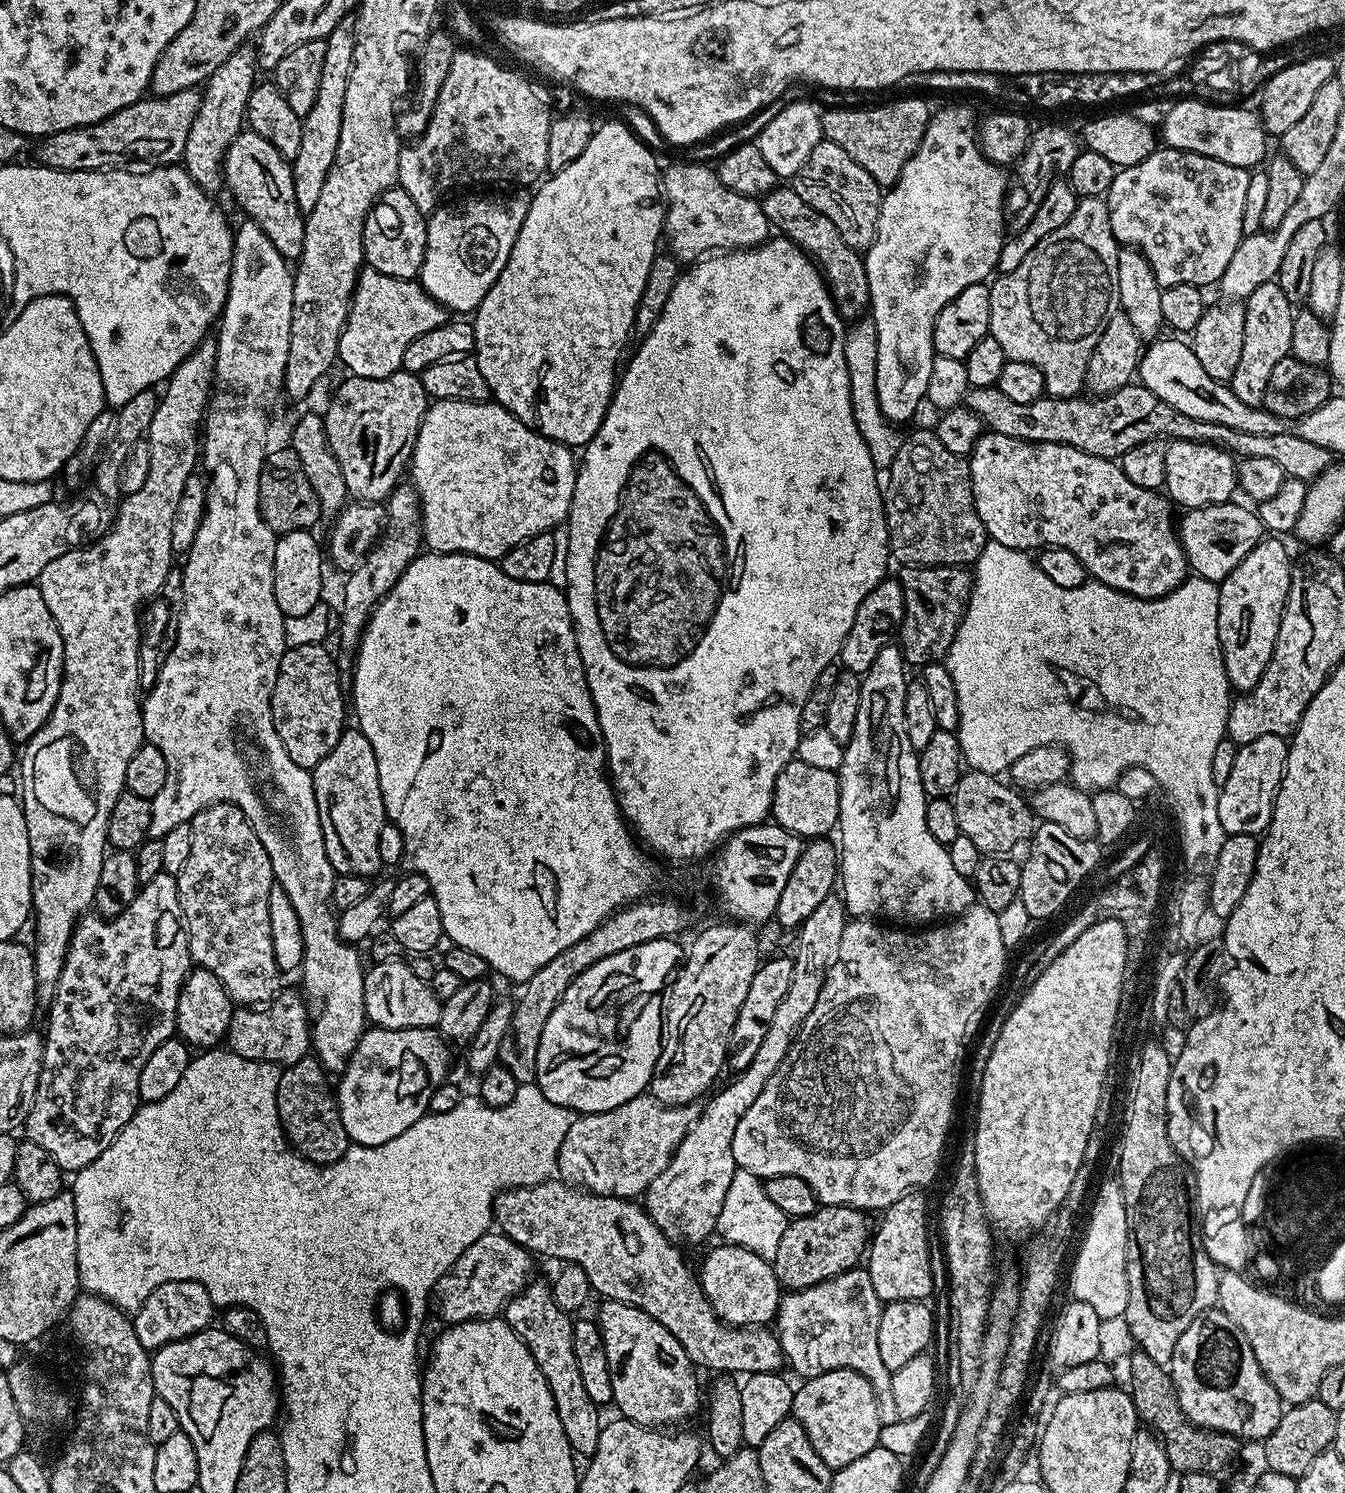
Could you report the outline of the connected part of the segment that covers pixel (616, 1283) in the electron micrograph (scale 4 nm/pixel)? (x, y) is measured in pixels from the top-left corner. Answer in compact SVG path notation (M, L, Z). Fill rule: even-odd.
M549 1178L541 1184L506 1188L498 1193L492 1204L492 1219L499 1231L528 1249L529 1253L582 1266L597 1297L617 1300L650 1314L650 1318L666 1326L666 1330L678 1338L682 1350L686 1350L697 1369L709 1368L712 1374L751 1374L780 1372L785 1367L784 1351L775 1331L764 1326L733 1328L714 1314L704 1291L700 1289L697 1273L688 1269L683 1254L672 1245L675 1243L648 1217L639 1203L622 1197L600 1196L567 1184L560 1178Z

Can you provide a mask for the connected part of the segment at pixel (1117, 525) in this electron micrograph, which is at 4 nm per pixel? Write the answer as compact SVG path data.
M985 431L976 439L967 461L978 518L982 518L989 540L1021 550L1065 548L1088 568L1093 581L1144 600L1170 594L1189 579L1188 559L1180 545L1174 516L1172 520L1169 497L1151 488L1134 486L1116 460L1098 458L1065 444L1035 444Z

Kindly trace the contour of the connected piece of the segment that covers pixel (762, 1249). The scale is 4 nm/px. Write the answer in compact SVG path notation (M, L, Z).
M737 1168L734 1178L730 1178L730 1190L726 1190L726 1202L722 1202L722 1214L718 1214L716 1232L723 1243L742 1246L770 1262L778 1254L789 1219L770 1198L766 1198L761 1177L750 1174L750 1170Z

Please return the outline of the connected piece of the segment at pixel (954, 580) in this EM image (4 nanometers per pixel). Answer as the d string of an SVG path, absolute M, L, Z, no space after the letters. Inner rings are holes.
M904 566L899 571L898 579L904 595L904 621L900 623L898 636L902 641L904 659L909 665L917 666L943 661L968 608L973 573L964 566Z

